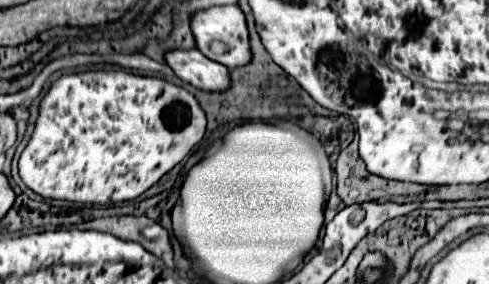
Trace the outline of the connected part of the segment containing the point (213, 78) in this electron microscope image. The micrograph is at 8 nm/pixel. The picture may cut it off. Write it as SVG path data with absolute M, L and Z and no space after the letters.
M173 50L165 56L175 76L205 92L219 92L229 88L229 68L209 60L199 50Z

